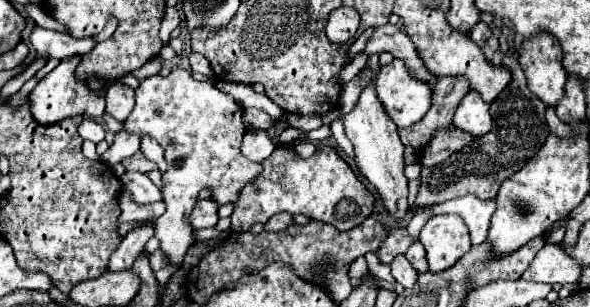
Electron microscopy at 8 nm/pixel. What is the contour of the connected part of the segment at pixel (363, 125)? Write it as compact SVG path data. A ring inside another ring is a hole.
M375 83L363 89L359 101L351 113L341 117L345 135L355 147L355 165L365 175L365 179L377 189L387 213L393 221L401 221L409 211L407 203L407 179L403 175L403 143L399 139L395 123L389 119L383 105L377 101Z

